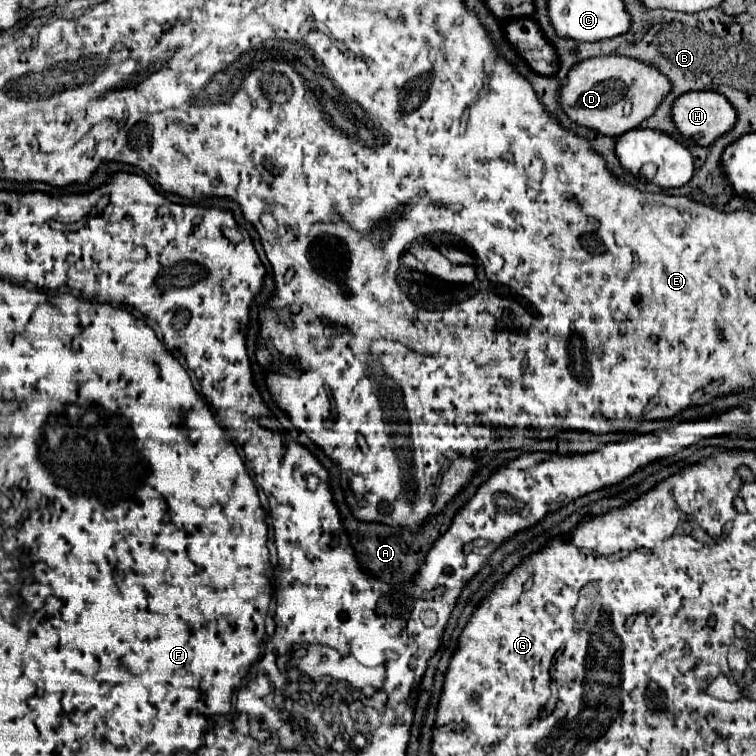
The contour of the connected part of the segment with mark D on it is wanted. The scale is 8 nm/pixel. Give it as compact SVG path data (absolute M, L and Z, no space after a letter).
M606 55L586 59L572 67L568 85L560 89L560 103L572 121L596 129L602 135L618 137L648 119L668 93L670 81L654 65L620 55Z

